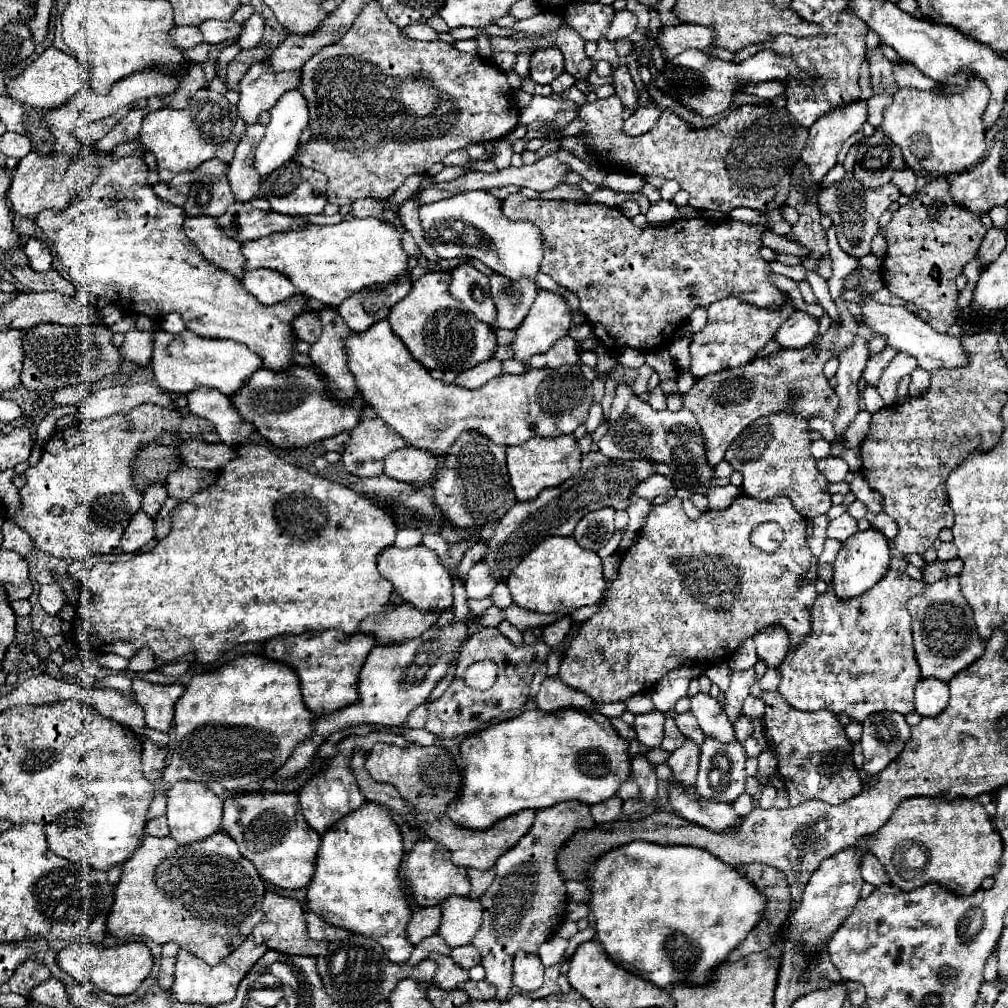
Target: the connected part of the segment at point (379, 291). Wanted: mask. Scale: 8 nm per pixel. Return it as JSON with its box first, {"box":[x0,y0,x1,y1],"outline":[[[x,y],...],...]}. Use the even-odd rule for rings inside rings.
{"box":[339,280,411,332],"outline":[[[403,280],[399,284],[371,286],[369,290],[361,290],[351,298],[347,298],[341,304],[339,312],[353,332],[365,332],[375,322],[385,320],[391,306],[401,298],[405,298],[409,288],[411,284]]]}

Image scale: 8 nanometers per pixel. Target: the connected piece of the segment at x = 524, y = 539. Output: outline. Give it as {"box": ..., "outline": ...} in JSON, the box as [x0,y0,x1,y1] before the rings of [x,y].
{"box":[481,452,655,582],"outline":[[[587,452],[581,458],[579,472],[561,486],[543,490],[533,502],[517,502],[497,524],[493,536],[487,540],[487,554],[481,558],[493,570],[497,582],[505,582],[519,560],[529,554],[537,544],[549,536],[571,536],[577,522],[595,510],[607,508],[625,500],[637,486],[637,482],[655,474],[653,462],[643,460],[607,460],[599,452]]]}

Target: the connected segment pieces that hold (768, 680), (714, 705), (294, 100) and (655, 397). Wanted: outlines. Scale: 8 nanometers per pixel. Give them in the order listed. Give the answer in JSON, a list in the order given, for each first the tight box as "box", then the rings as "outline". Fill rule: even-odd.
[{"box":[759,670,779,690],"outline":[[[767,670],[765,676],[759,680],[759,686],[761,686],[761,690],[777,690],[777,682],[779,682],[779,678],[777,678],[775,670]]]},{"box":[691,694,735,744],"outline":[[[697,694],[691,698],[691,712],[699,722],[699,728],[707,738],[713,738],[723,744],[733,744],[735,730],[733,724],[727,720],[721,704],[709,694]]]},{"box":[253,90,309,178],"outline":[[[299,90],[285,92],[279,98],[279,102],[271,108],[269,114],[271,114],[271,122],[267,124],[267,134],[261,140],[261,144],[257,146],[255,160],[253,160],[253,166],[261,178],[267,178],[273,170],[277,170],[281,164],[285,164],[287,160],[291,160],[295,156],[297,146],[299,146],[299,136],[301,136],[303,128],[307,128],[307,122],[309,122],[307,102]]]},{"box":[648,387,667,410],"outline":[[[656,387],[651,392],[648,403],[654,410],[664,410],[667,407],[666,395],[662,392],[662,390],[659,387]]]}]

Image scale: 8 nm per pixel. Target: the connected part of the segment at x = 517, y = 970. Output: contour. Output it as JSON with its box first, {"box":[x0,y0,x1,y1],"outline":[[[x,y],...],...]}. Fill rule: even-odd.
{"box":[513,952,543,992],"outline":[[[517,952],[513,958],[513,984],[523,992],[533,992],[543,984],[543,970],[537,954]]]}

